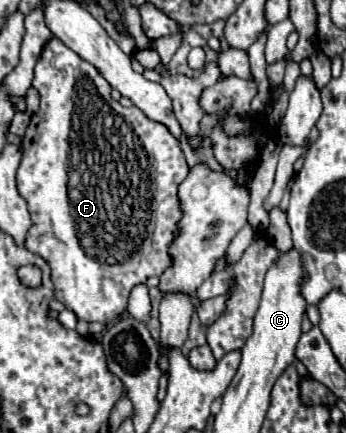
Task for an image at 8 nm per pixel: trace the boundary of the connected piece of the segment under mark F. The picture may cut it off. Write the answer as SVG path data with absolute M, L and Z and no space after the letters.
M49 38L35 68L33 68L33 86L39 90L41 96L41 108L35 116L31 116L31 122L27 126L27 132L21 140L21 166L17 170L17 190L19 194L27 200L29 212L33 226L27 234L25 248L33 252L35 256L41 256L49 268L51 268L51 282L55 286L55 298L71 312L75 312L77 320L85 322L101 322L109 324L117 320L125 308L127 308L127 298L129 292L135 284L145 282L149 276L161 276L169 266L171 266L171 256L167 256L167 244L171 244L171 236L175 236L175 228L179 222L179 198L177 198L177 188L185 180L189 168L183 158L179 140L169 132L169 128L161 122L155 122L147 118L139 108L125 108L117 100L111 98L111 86L109 82L101 76L101 72L83 60L79 54L75 54L71 48L67 48L59 38Z

